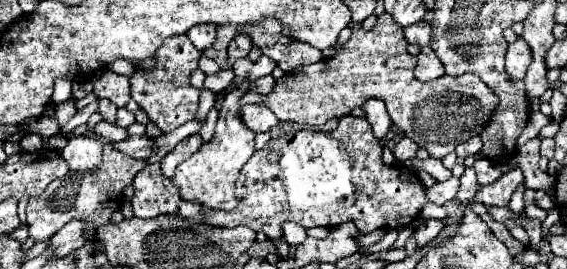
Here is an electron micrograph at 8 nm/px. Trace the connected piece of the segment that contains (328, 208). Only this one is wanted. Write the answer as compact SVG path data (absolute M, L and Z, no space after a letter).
M340 117L340 123L334 131L322 133L322 131L296 131L290 137L272 139L264 145L264 149L256 151L252 159L246 163L246 172L240 172L236 182L235 195L238 204L232 211L210 211L202 209L202 205L192 201L182 201L178 189L174 189L172 181L168 177L162 177L160 163L146 165L138 177L134 177L134 197L132 197L132 211L136 217L156 217L160 213L174 213L182 215L186 219L206 223L212 227L226 227L234 229L240 225L246 225L254 229L256 233L264 233L268 241L276 243L284 239L282 225L286 221L294 221L302 225L304 229L310 227L338 227L342 223L352 221L362 233L370 233L374 229L402 229L408 227L420 213L422 205L428 203L424 195L424 185L420 183L418 175L404 167L384 165L382 163L382 147L380 141L374 137L370 125L364 117Z

